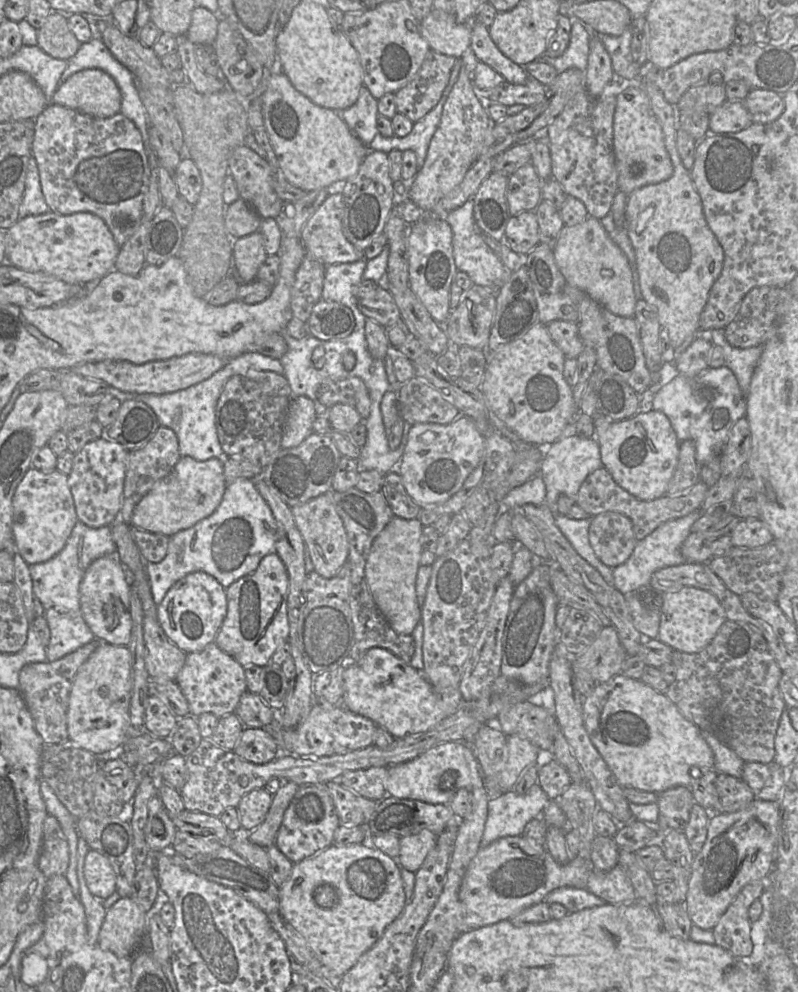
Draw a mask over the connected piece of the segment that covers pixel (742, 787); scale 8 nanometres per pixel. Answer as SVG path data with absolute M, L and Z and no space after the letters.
M718 773L715 785L720 802L720 810L717 813L743 810L756 799L756 793L741 778Z

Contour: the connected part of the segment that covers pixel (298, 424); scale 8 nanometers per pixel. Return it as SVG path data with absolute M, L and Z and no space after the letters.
M297 396L290 402L281 439L282 448L300 445L313 433L316 419L314 402L306 396Z

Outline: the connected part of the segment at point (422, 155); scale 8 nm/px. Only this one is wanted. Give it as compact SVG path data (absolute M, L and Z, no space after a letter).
M457 59L439 102L423 118L414 123L412 131L407 136L398 137L394 135L392 137L384 137L378 132L368 145L369 149L371 151L382 151L387 154L393 150L401 152L412 150L416 154L419 171L425 162L431 139L440 124L444 104L458 79L461 67L462 60Z

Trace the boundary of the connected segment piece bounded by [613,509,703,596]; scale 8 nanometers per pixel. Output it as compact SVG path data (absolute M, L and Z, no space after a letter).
M698 509L685 517L663 523L644 539L637 540L629 559L613 568L613 586L624 596L630 593L641 593L650 588L650 581L654 572L665 567L685 564L687 561L681 553L681 546L691 534L693 524L702 515L703 511Z

